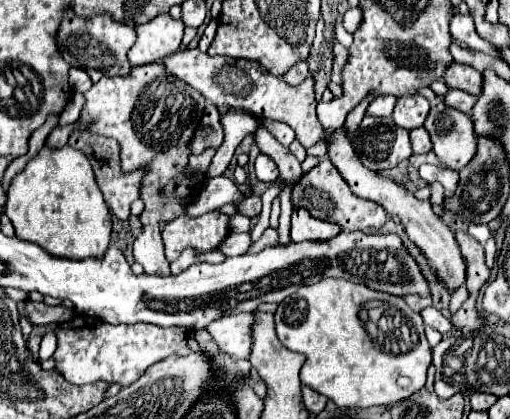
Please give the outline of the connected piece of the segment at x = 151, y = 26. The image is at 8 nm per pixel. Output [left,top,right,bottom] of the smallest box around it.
[129,19,183,67]

